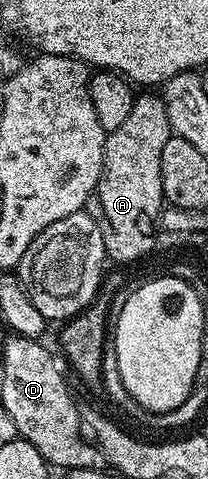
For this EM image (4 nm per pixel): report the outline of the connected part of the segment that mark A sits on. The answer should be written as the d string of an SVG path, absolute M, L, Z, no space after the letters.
M153 91L134 96L133 106L119 127L105 134L105 154L91 212L103 231L106 254L117 261L137 261L153 249L165 196L161 178L163 147L171 135L165 103Z

